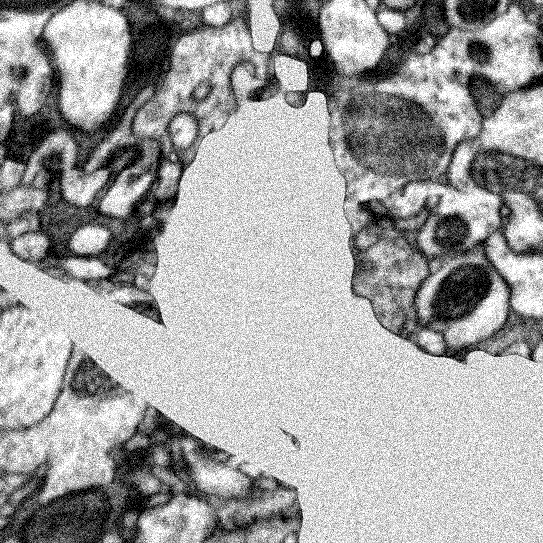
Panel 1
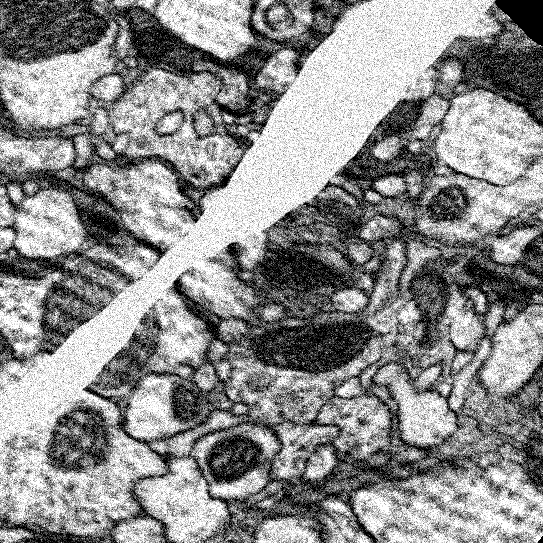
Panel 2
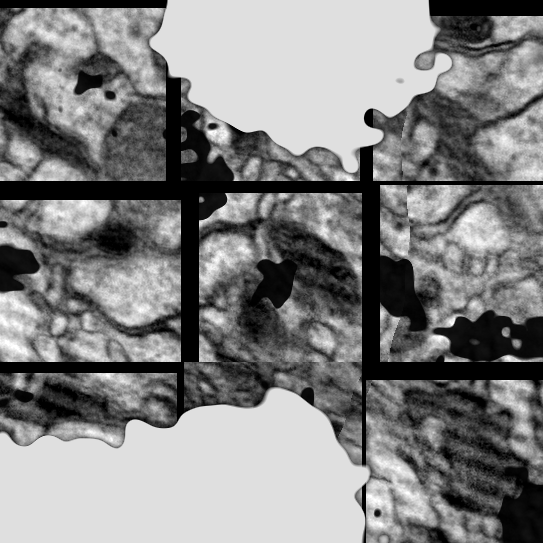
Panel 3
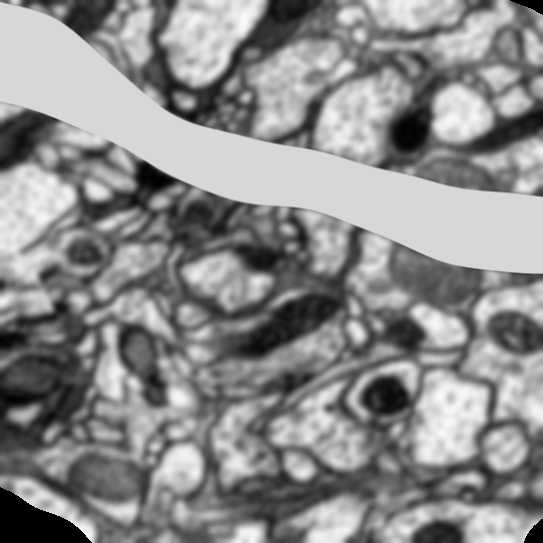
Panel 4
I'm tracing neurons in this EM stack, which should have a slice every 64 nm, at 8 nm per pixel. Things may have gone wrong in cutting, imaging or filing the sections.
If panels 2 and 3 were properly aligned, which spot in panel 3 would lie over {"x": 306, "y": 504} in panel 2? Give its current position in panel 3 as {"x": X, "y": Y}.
{"x": 434, "y": 106}

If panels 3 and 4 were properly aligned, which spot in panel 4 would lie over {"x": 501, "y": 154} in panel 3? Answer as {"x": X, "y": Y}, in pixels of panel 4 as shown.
{"x": 243, "y": 523}

